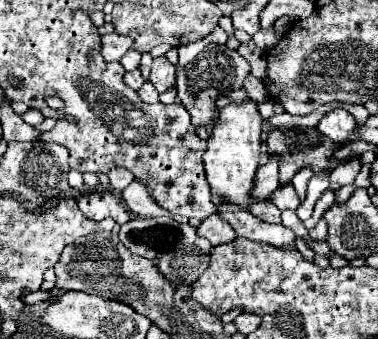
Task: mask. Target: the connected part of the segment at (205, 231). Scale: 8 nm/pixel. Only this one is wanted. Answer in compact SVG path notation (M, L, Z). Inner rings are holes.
M213 213L201 221L201 225L197 227L197 235L209 239L211 245L229 243L237 237L233 227L229 227L229 223L225 223L225 219L221 219L217 213Z

